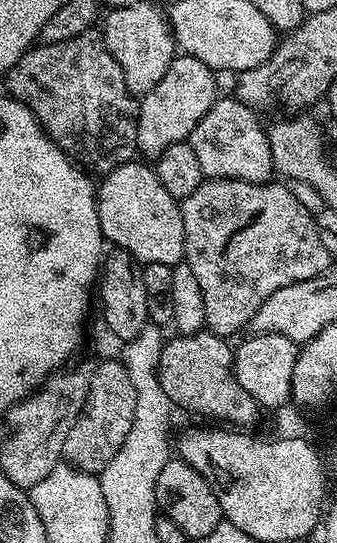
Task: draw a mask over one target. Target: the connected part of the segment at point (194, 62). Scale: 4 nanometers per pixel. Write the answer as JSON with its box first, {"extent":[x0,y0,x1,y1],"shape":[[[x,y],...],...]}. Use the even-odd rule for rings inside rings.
{"extent":[136,55,218,158],"shape":[[[177,55],[170,62],[170,70],[166,70],[162,82],[154,86],[154,90],[146,93],[138,104],[136,121],[136,146],[141,157],[155,158],[162,155],[170,146],[183,144],[192,136],[194,126],[202,122],[206,110],[214,106],[218,99],[216,92],[217,73],[212,71],[206,62],[198,62],[198,58]]]}

